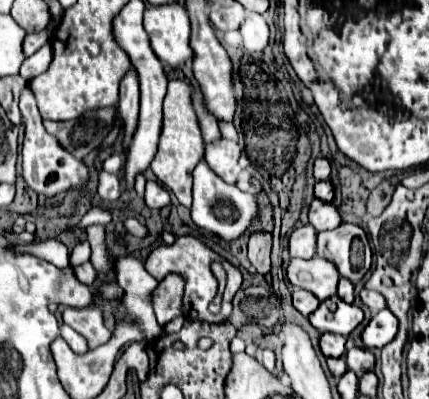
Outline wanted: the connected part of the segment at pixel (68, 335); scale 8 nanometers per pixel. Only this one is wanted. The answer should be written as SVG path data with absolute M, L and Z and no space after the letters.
M60 328L62 330L62 338L68 342L68 346L78 352L78 354L84 354L88 350L88 344L86 344L86 338L82 334L78 334L76 330L72 328Z

